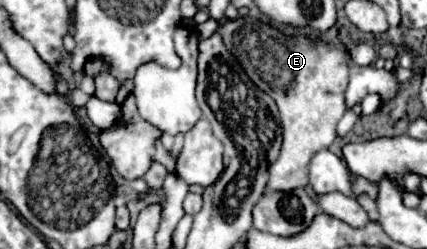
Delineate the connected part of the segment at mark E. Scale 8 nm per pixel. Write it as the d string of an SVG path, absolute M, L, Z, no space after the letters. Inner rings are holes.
M237 18L219 28L223 44L229 52L245 58L245 72L251 82L269 94L281 114L283 144L279 158L269 168L267 192L289 192L305 188L309 158L335 140L335 126L345 114L343 90L347 86L349 64L337 48L323 42L311 42L299 36L285 36L277 28L257 18Z

